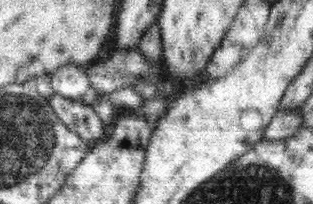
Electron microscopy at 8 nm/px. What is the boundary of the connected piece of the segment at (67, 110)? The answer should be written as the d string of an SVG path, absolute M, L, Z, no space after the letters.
M55 93L47 102L59 119L88 146L92 147L106 135L107 126L104 121L96 114L94 108L84 104L84 101L78 102Z

